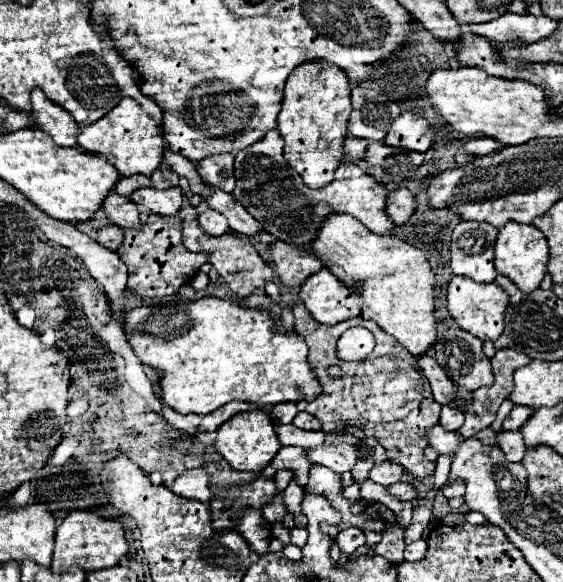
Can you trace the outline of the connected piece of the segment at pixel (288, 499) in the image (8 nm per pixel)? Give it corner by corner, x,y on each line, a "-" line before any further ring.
292,478
290,484
288,484
288,488
284,490
284,496
282,496
282,498
284,498
284,506
286,506
286,510
288,510
290,514
294,514
294,516
300,514
302,496
304,496
304,488
296,482
296,478

